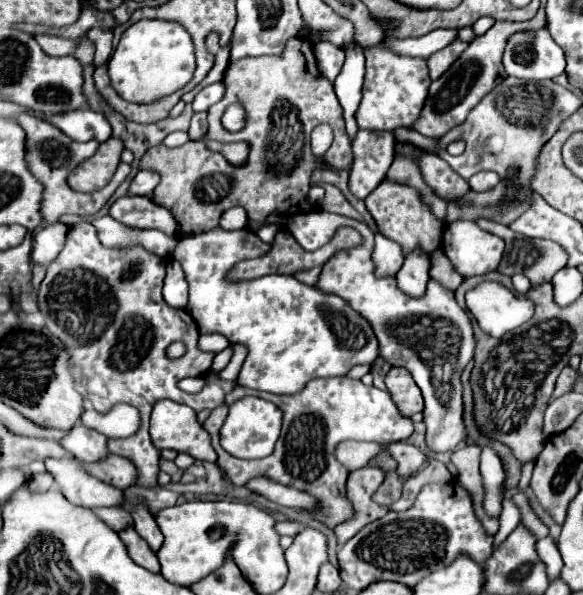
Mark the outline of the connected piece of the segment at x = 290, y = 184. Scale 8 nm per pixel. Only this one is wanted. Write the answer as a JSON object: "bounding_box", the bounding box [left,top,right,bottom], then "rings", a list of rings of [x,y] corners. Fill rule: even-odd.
{"bounding_box":[140,37,354,235],"rings":[[[292,37],[280,57],[246,57],[236,63],[232,61],[224,75],[224,83],[224,99],[208,109],[209,128],[206,139],[232,143],[231,139],[236,135],[234,137],[248,141],[250,155],[244,165],[230,165],[224,155],[208,151],[206,143],[202,140],[189,140],[176,148],[169,148],[160,143],[148,149],[140,161],[140,169],[152,169],[162,175],[162,181],[154,189],[152,199],[158,205],[168,207],[176,215],[176,221],[184,235],[204,233],[208,229],[218,227],[220,215],[234,205],[246,209],[250,221],[266,221],[266,217],[274,211],[280,211],[288,217],[296,213],[310,213],[310,175],[320,165],[320,157],[312,155],[310,149],[310,133],[320,123],[330,124],[334,133],[334,143],[322,157],[324,163],[330,169],[340,171],[348,169],[354,159],[352,141],[346,133],[343,109],[332,89],[332,83],[324,79],[316,67],[310,41]],[[304,51],[308,51],[308,55]],[[230,103],[242,103],[248,111],[248,123],[236,133],[226,131],[221,123],[222,113]],[[286,107],[298,108],[298,115],[294,119],[294,137],[282,149],[270,147],[280,145],[274,141],[276,131],[270,131],[273,127],[272,109]],[[228,177],[234,183],[228,183]]]}

